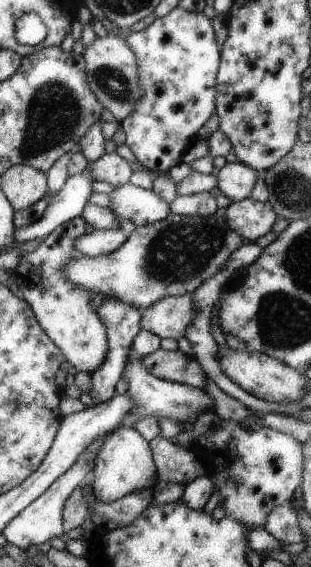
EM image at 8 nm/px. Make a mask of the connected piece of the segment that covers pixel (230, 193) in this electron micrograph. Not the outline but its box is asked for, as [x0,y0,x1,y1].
[217,162,259,202]

